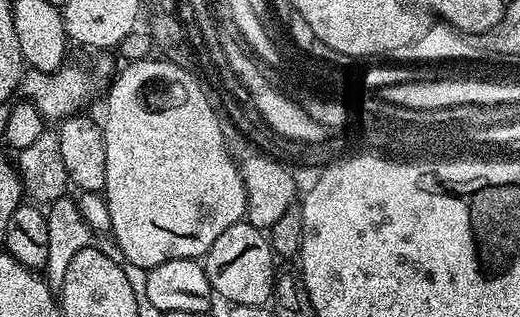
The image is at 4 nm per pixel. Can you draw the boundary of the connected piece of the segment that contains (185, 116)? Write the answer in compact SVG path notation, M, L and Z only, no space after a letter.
M162 57L139 58L131 62L115 78L115 83L107 90L107 115L101 118L103 135L105 136L105 184L107 185L105 197L109 208L109 220L111 221L110 237L121 248L124 259L144 268L150 268L161 264L170 258L202 259L207 249L233 224L244 221L247 212L247 197L245 196L245 184L241 180L241 172L236 159L231 159L227 151L227 142L223 139L223 126L211 107L205 91L199 87L199 82L190 73L186 66L178 66L164 60Z

